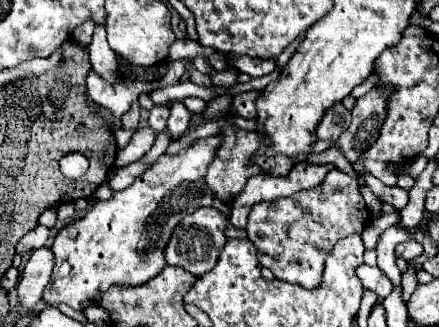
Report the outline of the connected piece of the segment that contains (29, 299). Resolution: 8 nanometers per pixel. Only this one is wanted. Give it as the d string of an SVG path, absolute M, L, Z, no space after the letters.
M48 247L34 249L18 281L18 301L24 311L34 311L42 299L42 293L50 281L54 255Z

